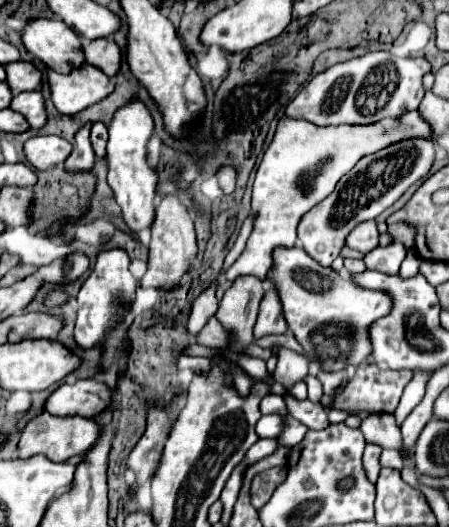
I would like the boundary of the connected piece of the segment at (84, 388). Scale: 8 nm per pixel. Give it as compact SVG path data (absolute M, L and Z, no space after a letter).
M80 379L60 385L44 403L44 411L58 417L92 417L106 409L112 399L112 389L96 379Z

